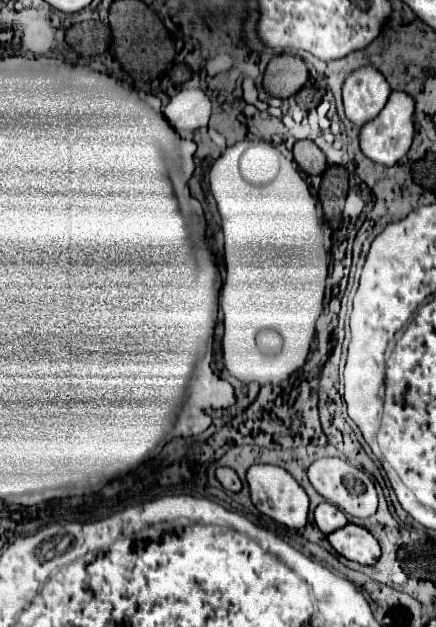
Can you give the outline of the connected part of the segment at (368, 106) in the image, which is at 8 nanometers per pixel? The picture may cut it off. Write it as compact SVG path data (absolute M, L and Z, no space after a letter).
M365 65L355 69L343 83L345 115L357 127L377 117L389 99L391 87L379 69Z

